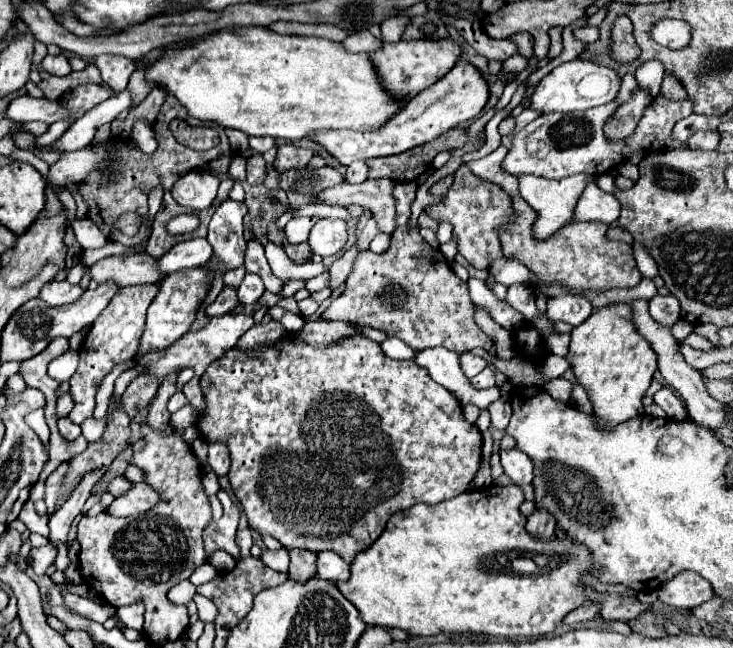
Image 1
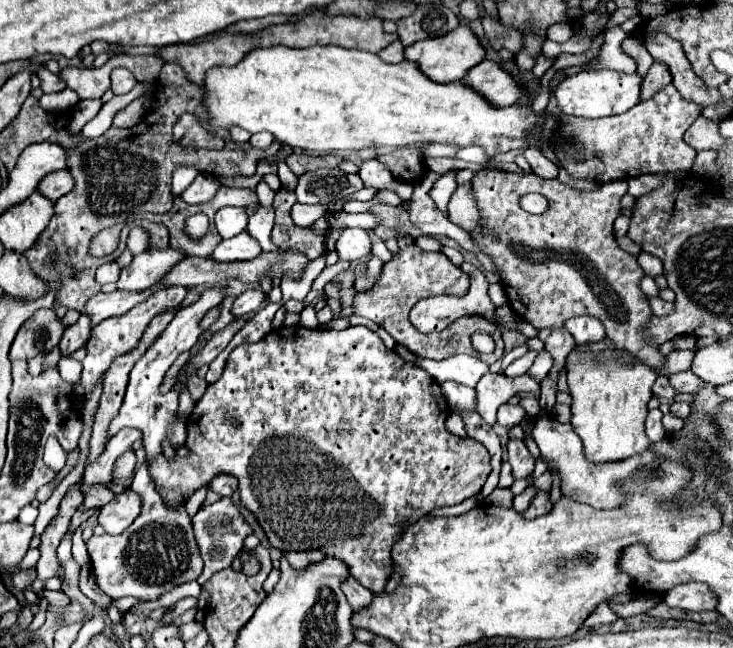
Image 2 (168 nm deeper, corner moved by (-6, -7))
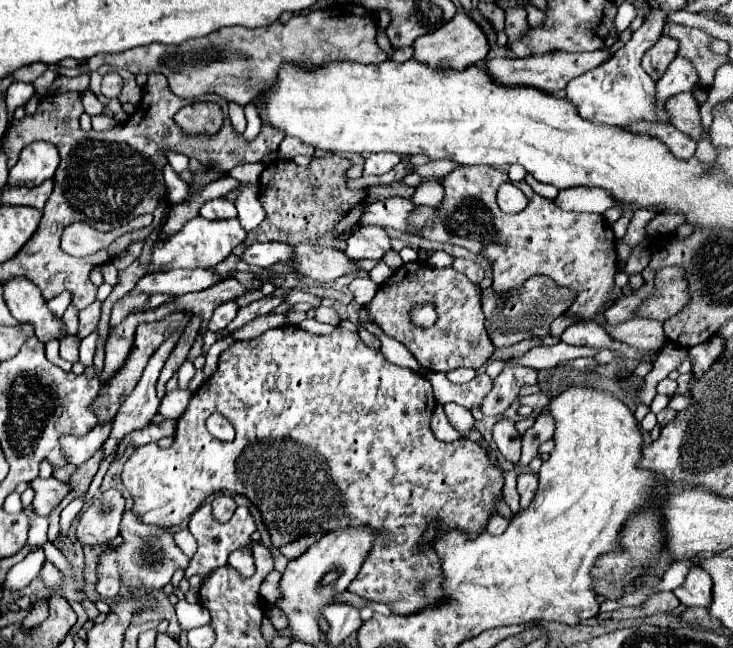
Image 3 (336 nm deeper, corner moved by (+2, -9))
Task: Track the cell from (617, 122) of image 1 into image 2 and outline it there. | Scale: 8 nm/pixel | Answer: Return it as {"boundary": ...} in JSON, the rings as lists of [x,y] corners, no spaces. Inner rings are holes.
{"boundary":[[[653,61],[653,65],[649,67],[649,71],[647,71],[647,75],[645,75],[645,81],[643,81],[643,85],[641,85],[641,95],[643,95],[643,101],[645,99],[649,99],[653,93],[657,93],[659,89],[663,89],[663,85],[669,85],[673,81],[673,77],[671,77],[671,73],[669,73],[669,69],[663,65],[663,63],[659,63],[659,61]]]}

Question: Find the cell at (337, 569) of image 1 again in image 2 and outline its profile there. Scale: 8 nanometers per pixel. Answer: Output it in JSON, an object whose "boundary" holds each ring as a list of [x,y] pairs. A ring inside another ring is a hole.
{"boundary":[[[347,577],[347,579],[345,579],[345,583],[341,585],[341,589],[343,589],[343,593],[345,593],[347,601],[351,603],[353,613],[359,613],[359,611],[367,609],[367,607],[369,607],[369,603],[373,601],[373,593],[371,593],[369,589],[365,589],[363,585],[359,585],[353,577]]]}

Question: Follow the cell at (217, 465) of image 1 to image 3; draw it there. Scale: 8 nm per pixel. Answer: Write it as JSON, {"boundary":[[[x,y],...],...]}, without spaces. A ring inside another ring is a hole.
{"boundary":[[[217,495],[217,497],[211,501],[211,505],[213,505],[213,515],[215,515],[215,519],[217,519],[219,523],[231,519],[233,511],[237,509],[237,505],[235,505],[235,501],[233,501],[231,495]]]}

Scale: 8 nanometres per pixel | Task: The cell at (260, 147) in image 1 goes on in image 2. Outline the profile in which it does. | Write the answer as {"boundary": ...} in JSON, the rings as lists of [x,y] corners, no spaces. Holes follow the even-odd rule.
{"boundary":[[[255,133],[249,143],[257,149],[267,149],[273,141],[275,141],[275,137],[271,137],[271,133]]]}

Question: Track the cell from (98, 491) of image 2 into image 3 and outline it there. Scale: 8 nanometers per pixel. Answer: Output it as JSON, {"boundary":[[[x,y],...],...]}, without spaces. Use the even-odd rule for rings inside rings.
{"boundary":[[[37,477],[35,481],[31,481],[31,487],[35,489],[33,507],[43,517],[47,517],[61,503],[61,499],[71,491],[71,485],[61,483],[55,477],[49,477],[49,479]]]}

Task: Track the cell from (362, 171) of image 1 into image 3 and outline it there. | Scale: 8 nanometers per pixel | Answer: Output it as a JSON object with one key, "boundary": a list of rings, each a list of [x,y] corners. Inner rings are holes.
{"boundary":[[[375,153],[369,155],[365,159],[365,167],[363,167],[363,175],[383,175],[387,171],[391,171],[395,165],[399,163],[399,155],[395,153]]]}

